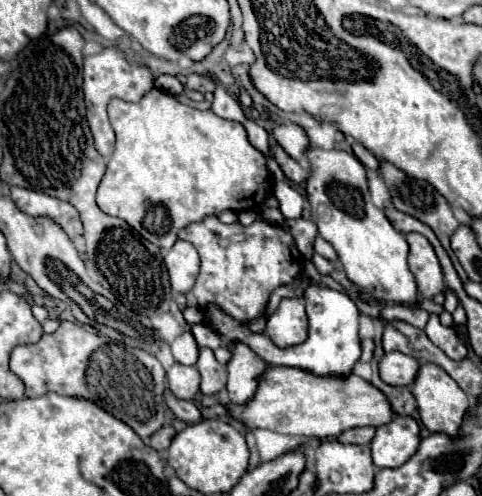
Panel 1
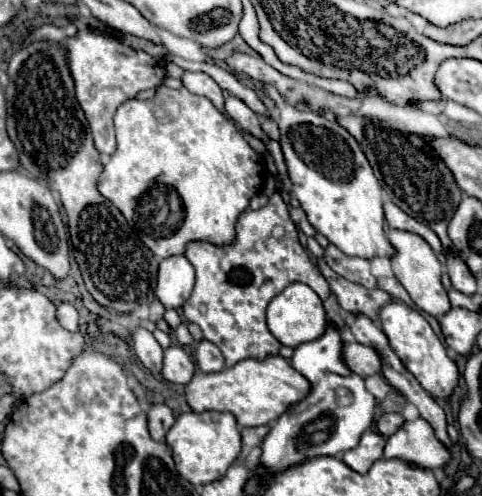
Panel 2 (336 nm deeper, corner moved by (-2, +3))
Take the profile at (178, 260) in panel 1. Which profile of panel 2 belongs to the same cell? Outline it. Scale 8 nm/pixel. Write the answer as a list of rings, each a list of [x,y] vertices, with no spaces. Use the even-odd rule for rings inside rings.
[[[173,255],[159,263],[155,295],[167,309],[181,307],[191,297],[193,285],[195,269],[185,255]]]

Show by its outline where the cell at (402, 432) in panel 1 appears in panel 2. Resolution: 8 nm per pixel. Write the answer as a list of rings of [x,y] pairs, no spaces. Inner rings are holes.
[[[419,417],[415,421],[405,421],[403,427],[399,427],[399,431],[387,439],[383,457],[397,457],[417,467],[437,469],[447,465],[451,453],[437,441],[431,425]]]

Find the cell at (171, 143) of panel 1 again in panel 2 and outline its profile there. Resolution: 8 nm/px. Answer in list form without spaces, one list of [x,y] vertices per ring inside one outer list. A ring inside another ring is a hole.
[[[161,85],[155,93],[153,99],[147,101],[139,101],[139,99],[129,99],[127,103],[119,105],[115,111],[115,133],[117,133],[117,151],[111,155],[111,161],[105,165],[97,189],[103,197],[107,197],[127,219],[127,223],[131,223],[131,227],[135,229],[135,233],[139,235],[139,239],[161,259],[171,257],[171,255],[179,255],[185,251],[185,245],[193,239],[207,239],[215,245],[225,245],[229,241],[233,241],[235,237],[235,221],[237,217],[249,207],[249,199],[255,197],[261,191],[263,185],[263,161],[261,155],[255,153],[255,149],[245,141],[245,137],[237,131],[237,127],[233,125],[231,119],[227,119],[207,97],[195,95],[189,89],[181,87],[181,89],[171,89],[167,85]]]

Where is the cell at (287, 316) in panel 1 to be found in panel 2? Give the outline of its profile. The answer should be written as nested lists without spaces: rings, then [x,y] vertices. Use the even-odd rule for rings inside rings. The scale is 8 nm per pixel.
[[[291,283],[277,297],[271,299],[271,303],[267,307],[267,325],[269,325],[269,331],[275,335],[275,339],[281,345],[295,349],[301,343],[321,337],[325,331],[325,325],[327,325],[327,317],[325,317],[321,299],[317,297],[317,293],[311,287],[307,287],[305,283]]]

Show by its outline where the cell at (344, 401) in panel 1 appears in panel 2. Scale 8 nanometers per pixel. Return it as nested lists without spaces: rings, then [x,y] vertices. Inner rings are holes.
[[[267,355],[265,359],[243,359],[229,369],[217,373],[195,373],[195,377],[185,387],[187,403],[193,411],[229,411],[235,415],[241,427],[269,425],[287,407],[303,401],[309,395],[311,385],[307,379],[295,371],[287,359],[281,355]]]

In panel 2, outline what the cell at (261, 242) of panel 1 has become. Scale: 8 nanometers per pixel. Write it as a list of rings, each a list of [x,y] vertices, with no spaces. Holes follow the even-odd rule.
[[[273,193],[265,207],[257,211],[247,209],[239,215],[231,243],[215,247],[207,241],[191,241],[185,247],[185,257],[195,267],[197,281],[193,295],[183,305],[183,313],[187,321],[201,327],[207,341],[221,349],[227,367],[247,357],[263,359],[277,355],[281,343],[265,323],[265,309],[287,285],[299,281],[309,285],[321,299],[329,295],[329,285],[309,259],[309,253],[301,247],[297,227],[279,193]]]

